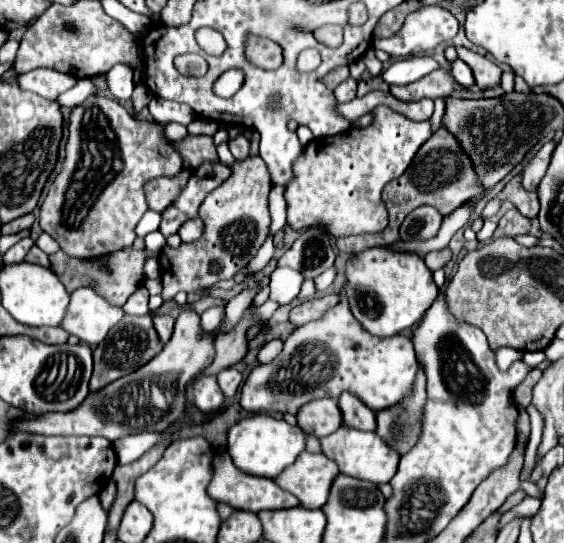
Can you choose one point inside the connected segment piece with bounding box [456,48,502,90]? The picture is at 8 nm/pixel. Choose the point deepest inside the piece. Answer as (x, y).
(487, 73)

